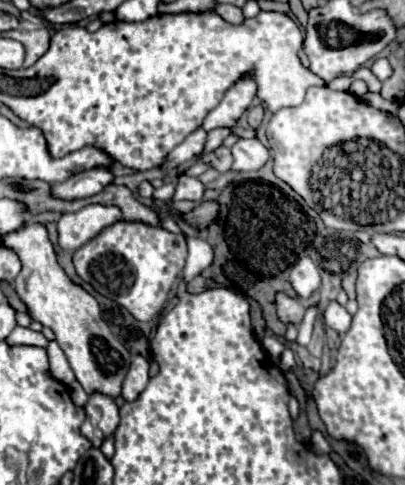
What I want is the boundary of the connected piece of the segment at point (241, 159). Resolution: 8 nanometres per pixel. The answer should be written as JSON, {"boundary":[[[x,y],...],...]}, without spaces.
{"boundary":[[[240,138],[230,150],[234,156],[234,166],[232,166],[234,170],[260,170],[270,158],[270,150],[262,146],[258,138],[252,140]]]}

